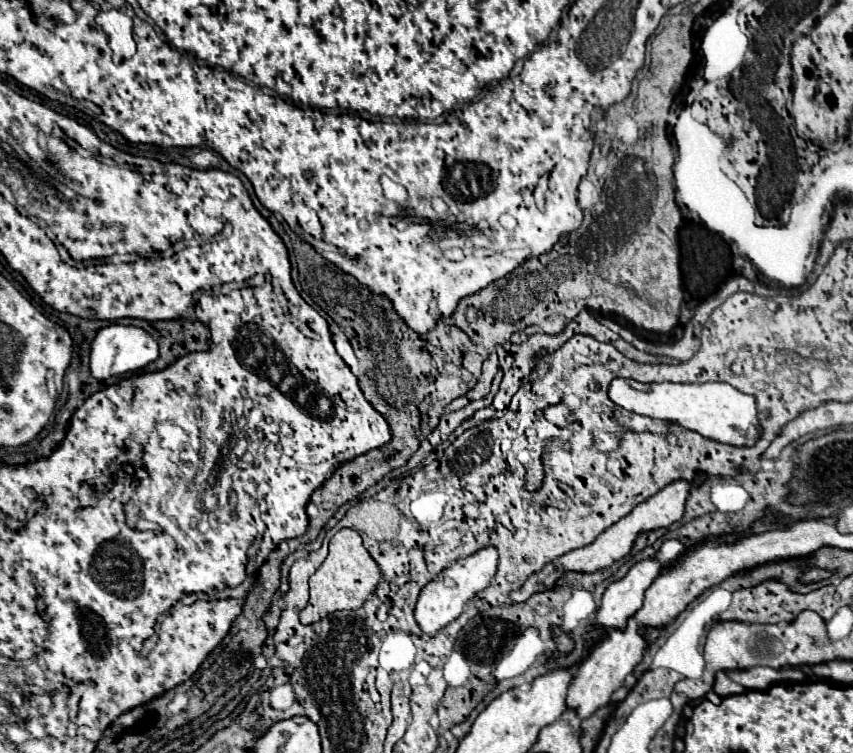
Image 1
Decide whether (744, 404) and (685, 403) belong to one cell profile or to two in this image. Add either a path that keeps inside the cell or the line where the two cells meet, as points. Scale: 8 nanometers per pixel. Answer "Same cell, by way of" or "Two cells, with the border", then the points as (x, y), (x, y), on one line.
Same cell, by way of (723, 410)

